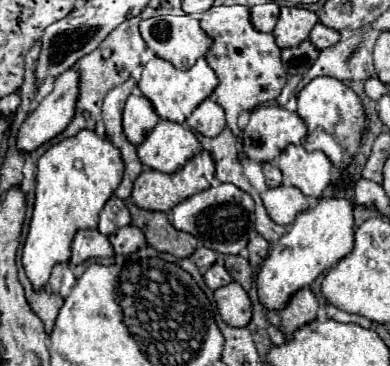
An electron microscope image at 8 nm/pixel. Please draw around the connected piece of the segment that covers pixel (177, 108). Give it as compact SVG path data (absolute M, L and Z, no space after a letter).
M154 58L142 66L138 88L142 96L146 96L152 102L160 118L182 124L192 114L192 110L212 94L212 90L216 88L216 74L212 72L212 68L208 68L204 58L200 58L190 70L176 70L168 60Z

